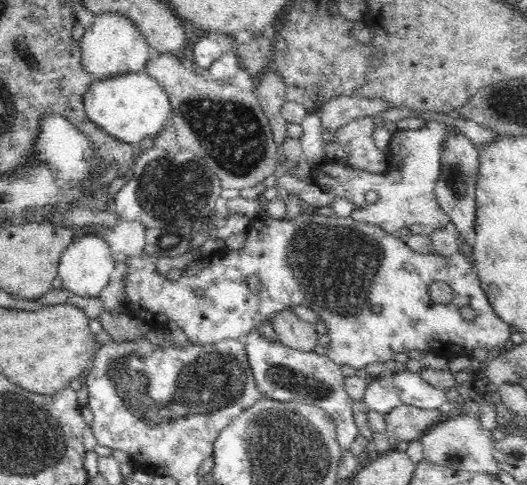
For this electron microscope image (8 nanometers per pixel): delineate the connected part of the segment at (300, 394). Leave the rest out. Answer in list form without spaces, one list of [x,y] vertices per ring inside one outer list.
[[[259,331],[248,332],[246,339],[246,355],[252,368],[257,388],[263,399],[281,402],[313,404],[325,410],[336,424],[336,439],[341,448],[347,450],[359,435],[359,428],[353,418],[353,400],[344,387],[344,376],[341,367],[337,366],[326,354],[319,355],[315,351],[300,351],[289,348],[283,343],[275,343]]]

